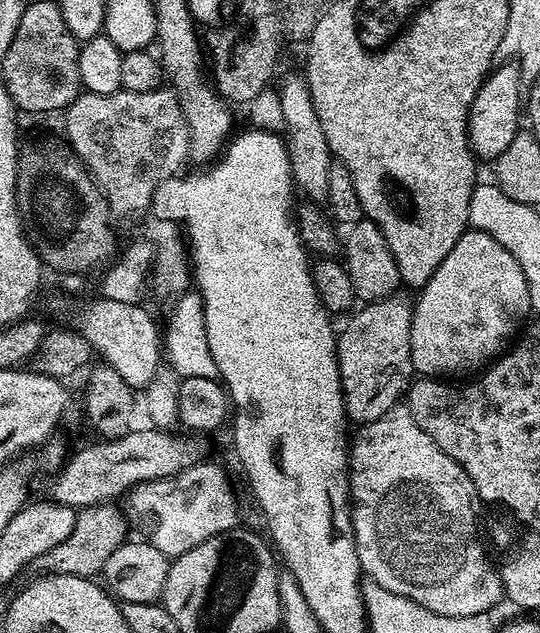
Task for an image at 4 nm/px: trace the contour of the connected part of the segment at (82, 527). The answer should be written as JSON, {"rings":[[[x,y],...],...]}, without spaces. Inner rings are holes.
{"rings":[[[111,502],[103,504],[94,504],[91,508],[82,509],[76,515],[73,522],[73,530],[69,533],[69,538],[61,542],[61,546],[53,546],[49,554],[41,554],[32,562],[30,571],[35,574],[73,574],[74,576],[86,576],[95,578],[100,575],[113,550],[121,546],[129,536],[127,533],[127,524],[129,520],[122,511],[115,509],[116,505]]]}

